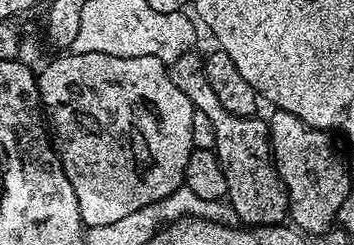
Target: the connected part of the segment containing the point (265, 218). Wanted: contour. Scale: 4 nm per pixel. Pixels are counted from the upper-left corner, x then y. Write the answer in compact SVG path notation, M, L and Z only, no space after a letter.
M191 52L189 54L185 54L184 56L180 56L175 62L169 63L168 69L170 72L170 79L172 80L172 84L176 84L176 88L180 88L181 92L184 92L184 95L188 96L188 100L191 101L191 104L194 106L195 110L199 110L200 112L204 112L204 116L208 116L208 120L212 120L212 128L216 128L216 144L214 145L213 151L218 156L220 168L223 169L224 179L227 181L227 192L225 197L228 199L229 206L234 210L235 215L245 225L247 226L277 226L279 224L285 223L288 218L288 203L286 201L286 189L284 188L284 184L280 180L280 176L278 175L277 168L274 167L274 155L270 152L270 128L269 125L265 121L261 122L261 117L251 116L245 118L244 116L236 116L235 114L229 114L224 107L220 104L220 100L216 100L216 92L212 92L212 84L208 84L208 80L206 79L205 73L203 73L202 69L204 66L203 59L201 57L197 58L197 53Z

